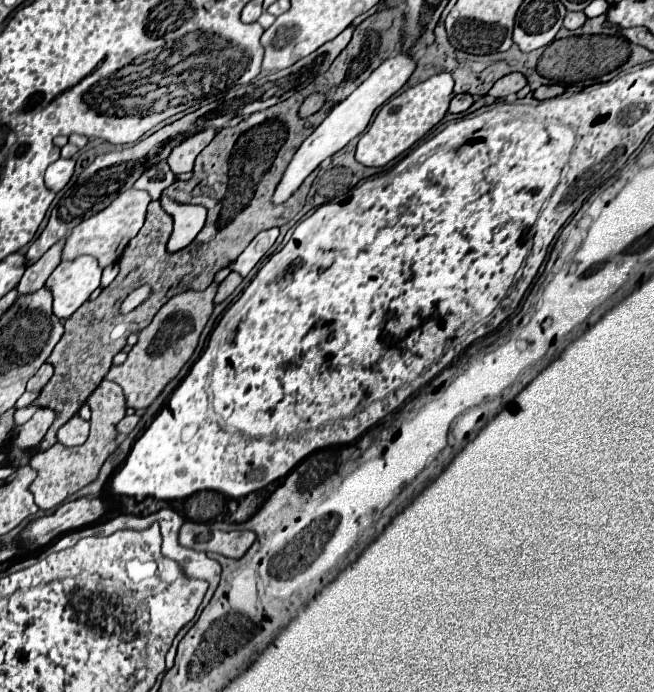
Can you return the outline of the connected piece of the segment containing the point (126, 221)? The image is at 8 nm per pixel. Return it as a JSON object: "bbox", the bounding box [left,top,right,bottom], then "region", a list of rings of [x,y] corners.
{"bbox":[62,188,152,268],"region":[[[130,188],[130,190],[120,192],[118,198],[110,206],[106,206],[102,212],[90,216],[88,220],[82,220],[74,228],[74,232],[66,240],[62,260],[72,260],[72,258],[78,258],[82,254],[88,254],[88,256],[94,256],[102,268],[106,268],[108,264],[114,264],[118,260],[118,246],[120,246],[120,254],[122,254],[126,244],[142,228],[144,218],[146,218],[146,208],[150,202],[152,202],[152,198],[144,190]]]}

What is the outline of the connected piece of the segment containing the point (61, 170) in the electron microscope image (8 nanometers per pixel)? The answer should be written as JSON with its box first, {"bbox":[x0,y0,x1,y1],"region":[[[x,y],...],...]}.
{"bbox":[46,158,74,192],"region":[[[58,158],[56,162],[52,162],[48,168],[46,168],[46,186],[52,190],[52,192],[60,192],[68,180],[72,178],[74,174],[74,160],[64,160],[64,158]]]}

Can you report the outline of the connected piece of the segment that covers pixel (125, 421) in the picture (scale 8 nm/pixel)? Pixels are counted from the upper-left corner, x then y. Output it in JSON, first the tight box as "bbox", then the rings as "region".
{"bbox":[117,414,140,435],"region":[[[136,414],[126,415],[117,425],[117,430],[123,435],[128,435],[138,424],[140,417]]]}

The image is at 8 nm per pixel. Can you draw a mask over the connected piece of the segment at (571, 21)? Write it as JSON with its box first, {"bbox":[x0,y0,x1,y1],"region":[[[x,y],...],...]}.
{"bbox":[564,12,586,30],"region":[[[568,12],[564,18],[564,28],[568,30],[576,30],[586,22],[586,14],[584,12]]]}

